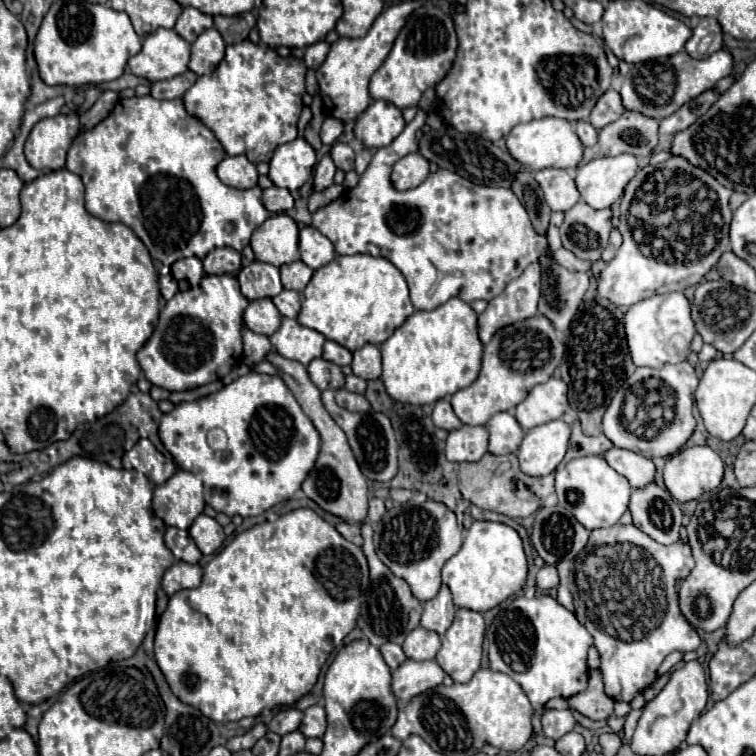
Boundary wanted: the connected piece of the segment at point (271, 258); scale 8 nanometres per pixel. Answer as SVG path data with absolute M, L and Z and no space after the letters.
M273 215L251 235L251 247L257 261L281 267L299 259L299 227L285 215Z

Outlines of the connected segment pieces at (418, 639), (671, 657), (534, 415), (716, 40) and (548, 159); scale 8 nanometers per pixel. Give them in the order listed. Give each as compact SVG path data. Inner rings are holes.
M415 627L403 641L403 651L409 659L415 661L427 661L427 659L435 659L437 651L441 647L441 639L435 631L423 629L423 627Z
M675 651L671 654L669 654L661 664L660 668L658 669L658 677L660 677L662 674L669 671L669 668L672 668L675 664L680 662L682 660L682 656L684 654L679 651Z
M551 377L547 383L535 385L529 391L527 399L515 407L515 417L523 431L529 431L531 427L561 419L567 409L567 383Z
M703 17L703 19L699 21L699 25L693 29L689 41L685 43L685 51L687 51L693 59L709 57L711 53L719 51L721 47L723 47L721 25L719 25L717 19L713 19L713 17Z
M541 117L529 123L519 123L507 135L507 149L525 169L533 171L545 167L561 167L561 169L577 167L577 163L583 157L583 145L575 133L573 123L559 117Z

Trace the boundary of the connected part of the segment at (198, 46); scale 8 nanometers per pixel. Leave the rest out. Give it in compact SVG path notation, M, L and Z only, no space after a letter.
M205 29L191 45L189 69L197 75L207 75L217 69L225 57L225 41L217 29Z

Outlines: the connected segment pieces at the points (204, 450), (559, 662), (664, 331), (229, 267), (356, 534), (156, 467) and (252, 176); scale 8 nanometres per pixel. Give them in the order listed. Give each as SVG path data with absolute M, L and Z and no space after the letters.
M249 371L213 395L193 403L175 405L171 413L163 415L159 437L179 467L195 473L203 481L205 503L229 517L257 517L273 505L291 499L313 469L321 443L313 421L301 411L297 399L281 381L281 377L261 375L255 371Z
M535 595L531 599L527 597L515 597L507 603L501 605L499 613L495 615L491 627L485 633L487 641L489 641L489 661L491 661L491 669L493 671L501 671L507 673L509 677L513 677L523 691L527 693L535 713L533 713L533 733L539 735L541 733L541 711L545 707L545 703L553 697L571 697L575 693L585 691L587 687L587 679L589 679L589 667L587 667L587 649L593 645L593 637L589 635L589 631L585 631L585 627L577 621L577 617L565 609L557 599L549 597L549 595Z
M665 293L647 297L629 307L625 313L627 343L637 367L661 369L667 363L681 363L689 357L689 343L695 335L695 325L691 319L691 305L685 293Z
M221 247L213 249L205 259L203 259L203 269L209 275L237 275L241 269L241 253L237 253L231 247Z
M341 521L336 526L336 529L345 539L347 539L347 541L350 541L359 547L363 545L363 538L359 525L345 523L345 521Z
M139 439L131 451L122 458L122 467L127 470L143 473L151 483L159 485L171 477L171 465L163 453L159 453L149 439Z
M245 155L225 157L217 167L217 175L225 185L235 189L251 189L257 185L259 177L257 167Z

